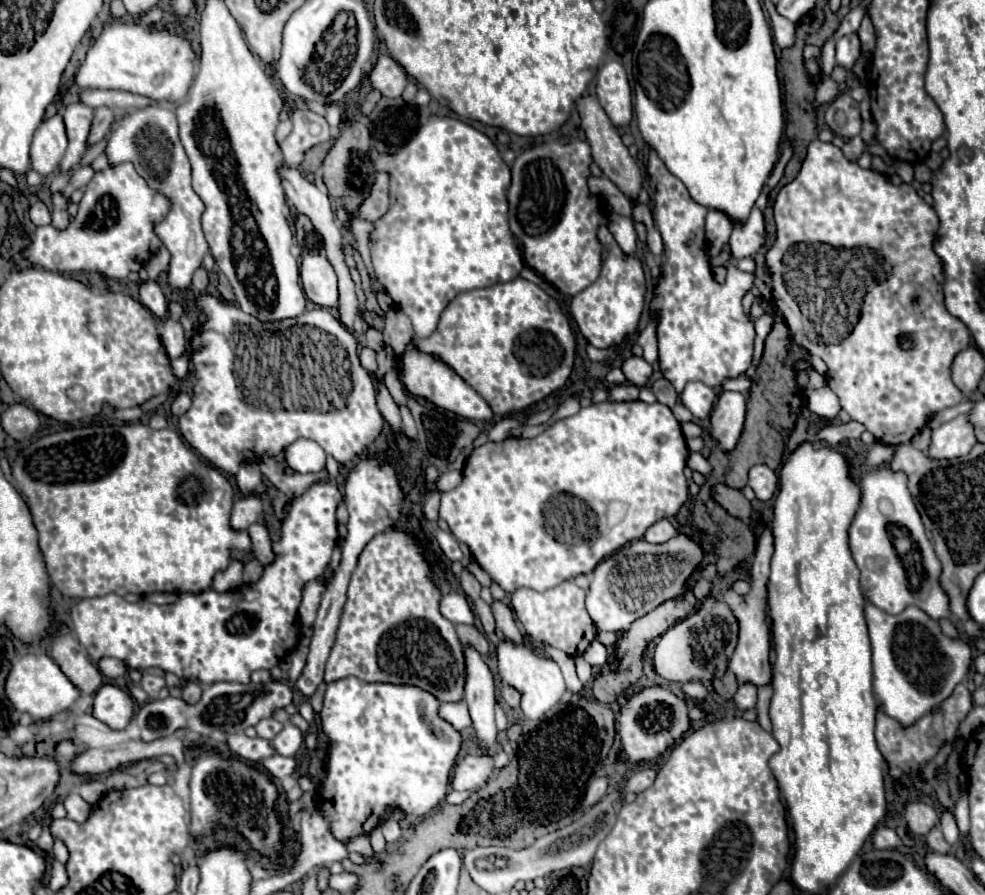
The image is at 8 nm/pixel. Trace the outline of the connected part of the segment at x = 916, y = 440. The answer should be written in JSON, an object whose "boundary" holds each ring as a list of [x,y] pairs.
{"boundary":[[[926,426],[922,432],[918,432],[918,434],[912,438],[912,446],[918,448],[918,450],[922,450],[922,452],[926,452],[928,446],[930,446],[930,434],[932,434],[932,430]]]}

